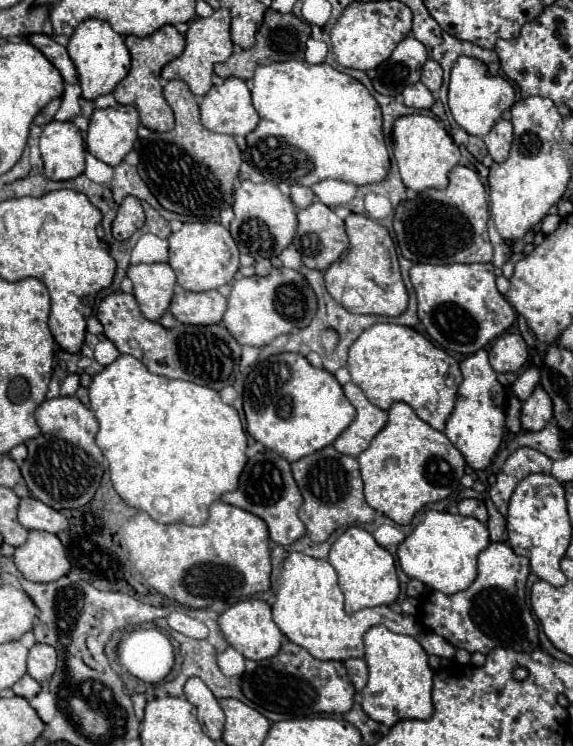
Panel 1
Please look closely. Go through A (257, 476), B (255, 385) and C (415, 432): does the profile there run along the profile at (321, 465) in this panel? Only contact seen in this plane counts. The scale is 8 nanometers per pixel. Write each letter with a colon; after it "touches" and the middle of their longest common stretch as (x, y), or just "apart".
A: touches (301, 497)
B: touches (311, 453)
C: touches (363, 487)

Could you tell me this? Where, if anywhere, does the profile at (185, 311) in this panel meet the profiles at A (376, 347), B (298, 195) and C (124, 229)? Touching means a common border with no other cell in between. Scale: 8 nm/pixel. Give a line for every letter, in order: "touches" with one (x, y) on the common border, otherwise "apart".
A: apart
B: apart
C: apart

